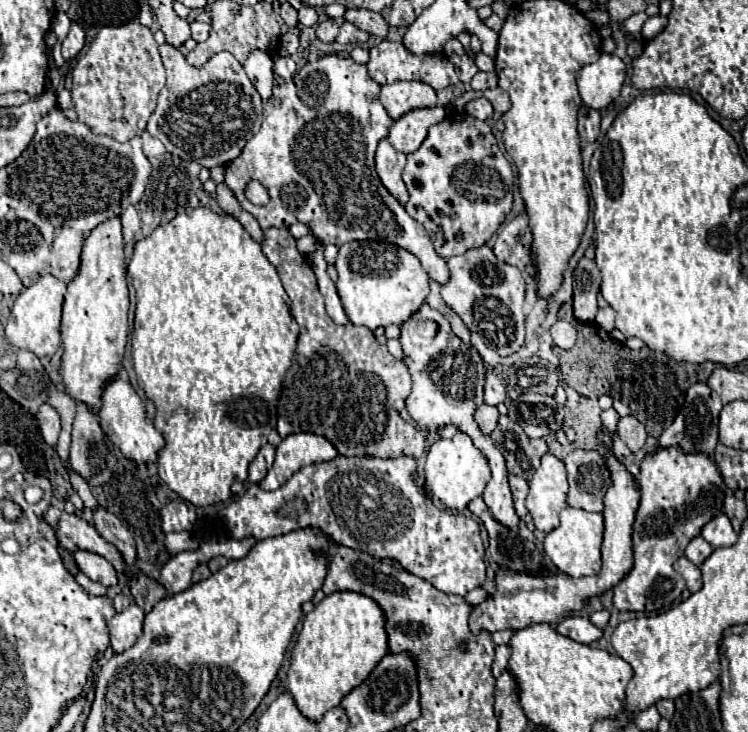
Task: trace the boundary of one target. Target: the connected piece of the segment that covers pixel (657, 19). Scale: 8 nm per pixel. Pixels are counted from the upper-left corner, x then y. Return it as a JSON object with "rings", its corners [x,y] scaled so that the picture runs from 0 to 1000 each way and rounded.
{"rings":[[[872,22],[864,27],[864,33],[858,36],[858,52],[861,55],[872,55],[877,52],[893,33],[893,25],[890,22]]]}

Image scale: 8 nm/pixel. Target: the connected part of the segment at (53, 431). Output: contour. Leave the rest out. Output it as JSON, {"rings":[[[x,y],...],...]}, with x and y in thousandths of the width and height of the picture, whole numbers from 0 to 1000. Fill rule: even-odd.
{"rings":[[[56,552],[56,557],[51,560],[48,571],[51,571],[51,579],[53,579],[59,601],[67,609],[75,609],[78,593],[80,593],[80,568],[78,568],[78,563],[67,552]]]}

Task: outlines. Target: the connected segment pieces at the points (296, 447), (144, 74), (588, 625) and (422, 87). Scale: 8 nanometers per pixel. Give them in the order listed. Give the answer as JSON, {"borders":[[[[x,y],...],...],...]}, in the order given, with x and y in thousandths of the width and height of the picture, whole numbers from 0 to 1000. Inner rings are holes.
{"borders":[[[[412,590],[388,593],[369,612],[369,628],[356,653],[348,658],[348,664],[353,669],[369,669],[382,656],[388,656],[388,650],[398,645],[404,637],[420,631],[439,631],[447,628],[449,623],[452,623],[449,612],[433,596]]],[[[176,27],[158,38],[136,38],[120,57],[115,74],[104,79],[96,109],[96,137],[104,164],[120,172],[126,183],[142,183],[158,194],[168,194],[193,180],[209,148],[211,126],[222,115],[222,98],[203,41]]],[[[759,842],[751,850],[743,852],[743,863],[751,869],[759,869],[775,880],[791,880],[805,869],[805,861],[797,858],[786,844],[781,842]]],[[[527,112],[511,117],[508,139],[529,164],[553,148],[583,145],[583,126],[567,112]]]]}

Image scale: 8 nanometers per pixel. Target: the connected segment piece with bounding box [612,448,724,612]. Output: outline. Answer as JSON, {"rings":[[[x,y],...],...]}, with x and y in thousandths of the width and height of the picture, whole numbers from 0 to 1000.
{"rings":[[[877,612],[874,617],[864,617],[861,628],[856,631],[850,658],[856,664],[856,691],[845,716],[848,773],[821,801],[818,825],[829,836],[882,836],[898,828],[917,803],[914,790],[898,776],[898,770],[909,760],[914,760],[920,740],[936,730],[941,716],[947,716],[955,705],[965,702],[968,697],[968,653],[960,642],[957,628],[952,623],[944,623],[944,617],[912,617],[912,612]]]}

